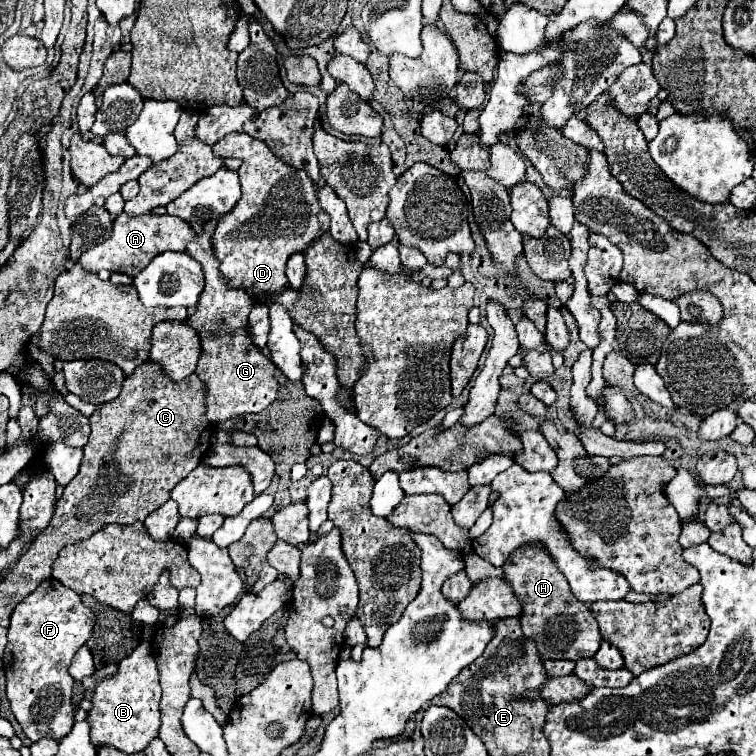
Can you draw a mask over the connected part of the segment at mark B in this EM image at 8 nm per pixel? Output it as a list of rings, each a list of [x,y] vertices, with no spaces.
[[[149,641],[139,643],[139,647],[125,657],[117,665],[117,673],[103,677],[97,681],[91,711],[87,711],[87,723],[91,727],[92,744],[109,745],[123,753],[139,753],[143,751],[153,737],[159,733],[159,701],[161,701],[161,685],[155,659],[151,655]]]

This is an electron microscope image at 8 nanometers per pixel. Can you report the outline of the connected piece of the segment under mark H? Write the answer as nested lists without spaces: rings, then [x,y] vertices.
[[[541,543],[521,545],[511,553],[503,565],[505,579],[517,591],[523,601],[521,627],[523,635],[533,639],[541,659],[571,659],[579,661],[583,657],[593,657],[601,645],[601,633],[597,619],[593,617],[587,603],[581,603],[569,589],[565,575],[557,569],[555,561]]]

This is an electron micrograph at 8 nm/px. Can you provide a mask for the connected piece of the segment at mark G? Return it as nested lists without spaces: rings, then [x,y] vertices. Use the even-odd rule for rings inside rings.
[[[205,229],[197,231],[185,251],[197,259],[205,271],[205,291],[201,293],[197,311],[187,323],[199,333],[203,343],[203,355],[195,373],[207,385],[207,419],[211,423],[223,423],[245,413],[259,413],[275,401],[279,385],[273,379],[275,365],[249,341],[245,333],[247,317],[253,307],[251,297],[243,289],[229,289],[225,281],[221,281],[221,273],[211,251],[211,235],[205,233]]]

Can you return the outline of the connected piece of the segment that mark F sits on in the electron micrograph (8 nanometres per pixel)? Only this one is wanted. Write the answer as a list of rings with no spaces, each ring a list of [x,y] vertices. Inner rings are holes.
[[[45,579],[13,611],[9,625],[9,643],[5,647],[3,671],[7,677],[7,697],[11,711],[23,733],[35,743],[45,737],[63,739],[75,723],[71,691],[73,677],[67,673],[73,655],[91,637],[95,615],[81,603],[81,597],[59,583]]]

